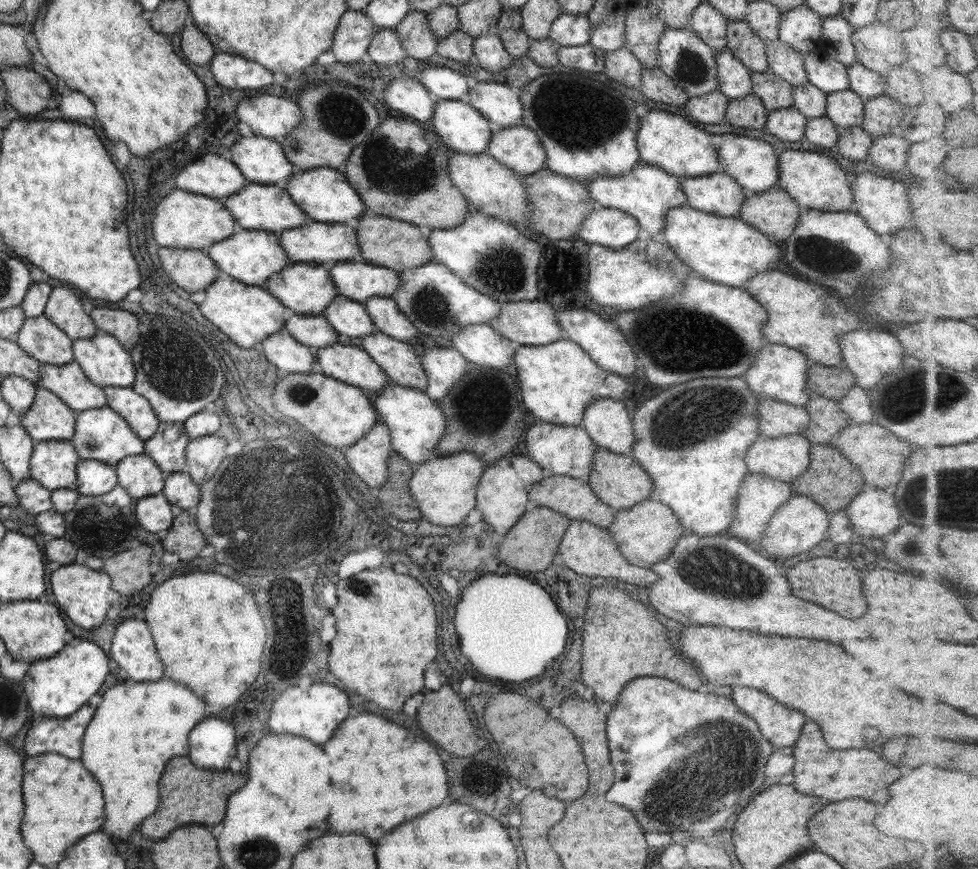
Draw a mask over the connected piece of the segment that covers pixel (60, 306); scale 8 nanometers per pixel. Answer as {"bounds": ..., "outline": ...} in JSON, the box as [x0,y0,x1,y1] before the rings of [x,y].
{"bounds":[43,287,98,341],"outline":[[[63,287],[50,290],[43,316],[71,341],[87,339],[98,332],[73,292]]]}

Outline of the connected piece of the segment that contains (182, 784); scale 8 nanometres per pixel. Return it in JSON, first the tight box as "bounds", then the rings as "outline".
{"bounds":[138,756,245,840],"outline":[[[174,756],[165,765],[165,772],[159,780],[159,808],[143,819],[138,825],[143,836],[153,840],[163,840],[177,826],[189,824],[217,824],[225,813],[225,802],[231,792],[239,790],[245,784],[245,776],[232,772],[228,768],[218,771],[215,769],[198,769],[185,756]]]}

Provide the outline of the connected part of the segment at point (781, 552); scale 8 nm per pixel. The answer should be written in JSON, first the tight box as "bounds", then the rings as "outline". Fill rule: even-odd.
{"bounds":[754,494,829,556],"outline":[[[792,494],[789,499],[767,521],[767,527],[763,530],[763,535],[759,542],[754,545],[757,549],[764,549],[770,556],[795,556],[811,550],[819,541],[823,540],[829,522],[827,511],[820,507],[809,497]]]}

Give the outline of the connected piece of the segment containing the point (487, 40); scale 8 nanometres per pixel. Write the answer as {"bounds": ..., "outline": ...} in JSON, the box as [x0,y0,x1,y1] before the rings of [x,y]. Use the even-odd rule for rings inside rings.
{"bounds":[472,32,513,72],"outline":[[[494,32],[474,38],[472,60],[477,68],[483,68],[487,72],[499,72],[509,68],[513,59]]]}

